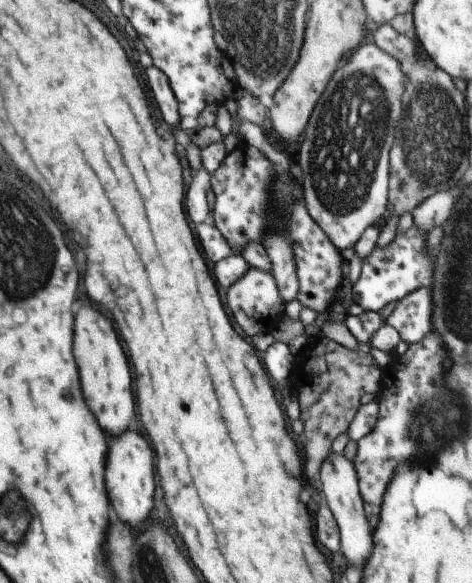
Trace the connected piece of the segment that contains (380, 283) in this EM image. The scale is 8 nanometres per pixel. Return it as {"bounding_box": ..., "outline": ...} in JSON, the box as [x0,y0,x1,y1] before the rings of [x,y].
{"bounding_box":[352,227,432,313],"outline":[[[410,227],[406,233],[394,237],[386,249],[374,249],[370,257],[362,261],[362,271],[358,281],[352,285],[352,301],[364,309],[364,313],[380,313],[388,301],[408,297],[420,287],[430,287],[432,283],[432,253],[424,255],[426,233]]]}

